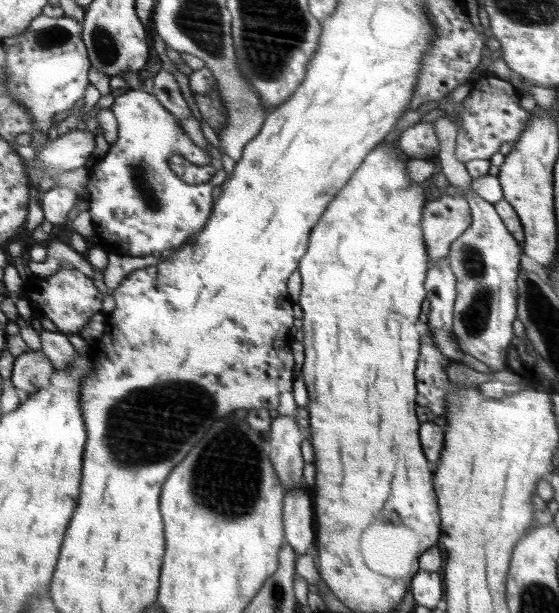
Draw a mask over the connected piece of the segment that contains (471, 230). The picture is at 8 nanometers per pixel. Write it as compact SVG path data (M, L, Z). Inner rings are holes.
M446 114L435 121L435 133L441 147L437 156L441 173L447 177L451 189L458 188L463 192L472 213L472 224L453 242L447 255L449 268L457 278L452 332L464 353L471 354L496 372L508 368L507 348L512 344L515 308L519 306L519 284L515 284L515 280L519 280L521 250L495 204L471 191L474 179L469 175L465 162L455 157L458 128L458 124L451 123Z

